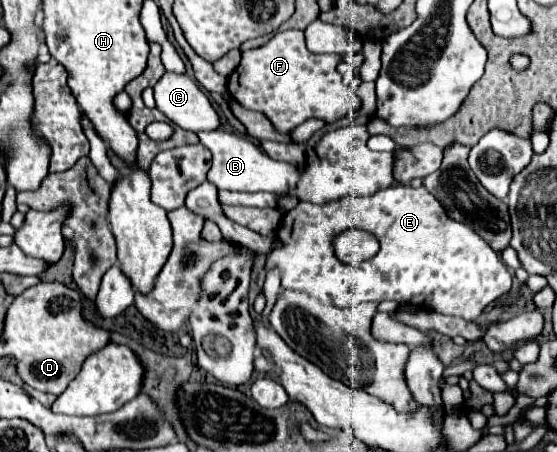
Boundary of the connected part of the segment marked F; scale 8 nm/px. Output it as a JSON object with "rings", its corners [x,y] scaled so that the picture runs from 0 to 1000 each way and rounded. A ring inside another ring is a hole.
{"rings":[[[517,64],[517,69],[496,73],[478,100],[434,117],[431,144],[417,157],[417,166],[409,166],[409,206],[434,237],[474,250],[485,263],[488,281],[506,299],[517,299],[521,290],[528,290],[535,277],[542,277],[553,263],[578,263],[585,277],[592,277],[650,237],[646,215],[614,179],[610,162],[603,157],[607,135],[610,135],[610,122],[592,122],[592,117],[571,122],[553,113],[546,100],[546,69]]]}

